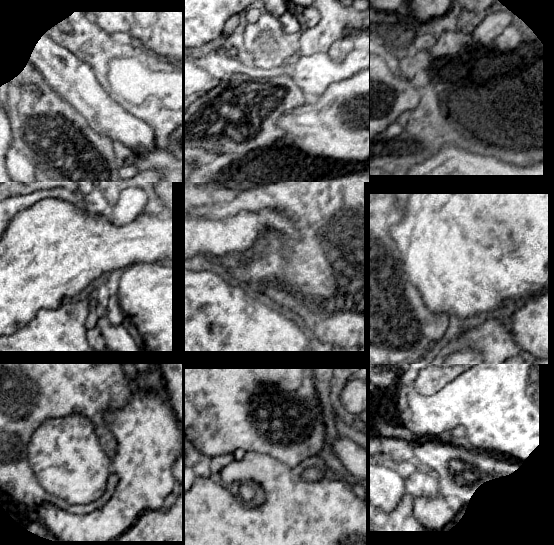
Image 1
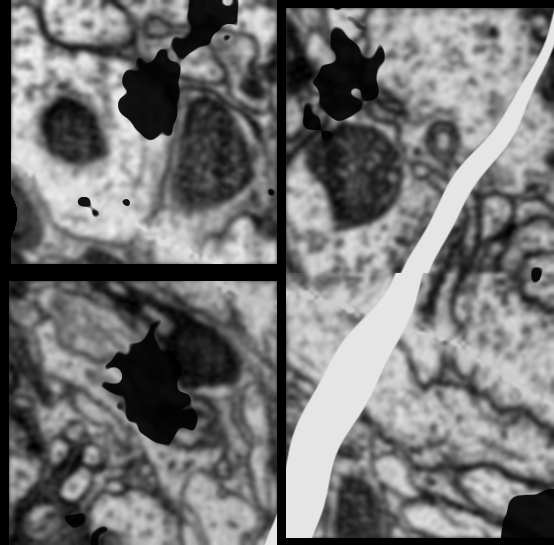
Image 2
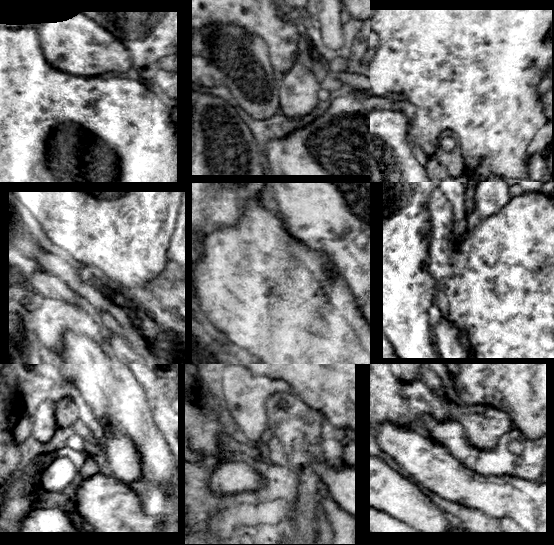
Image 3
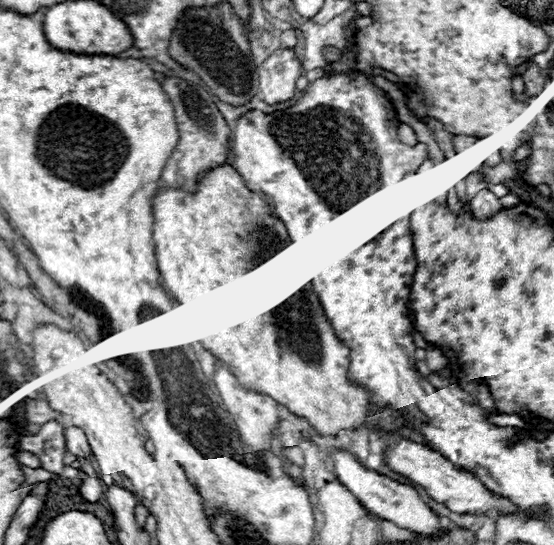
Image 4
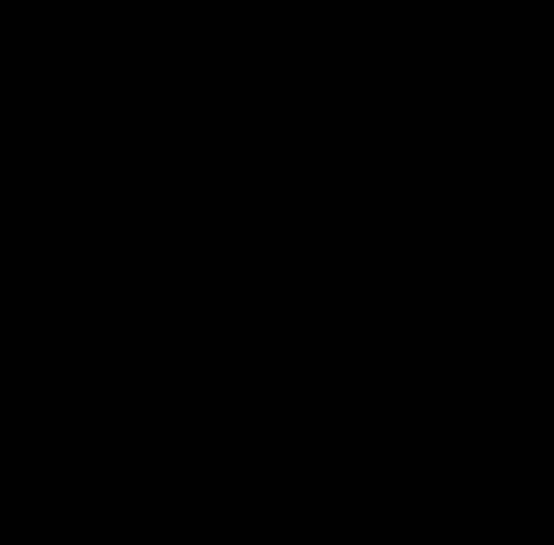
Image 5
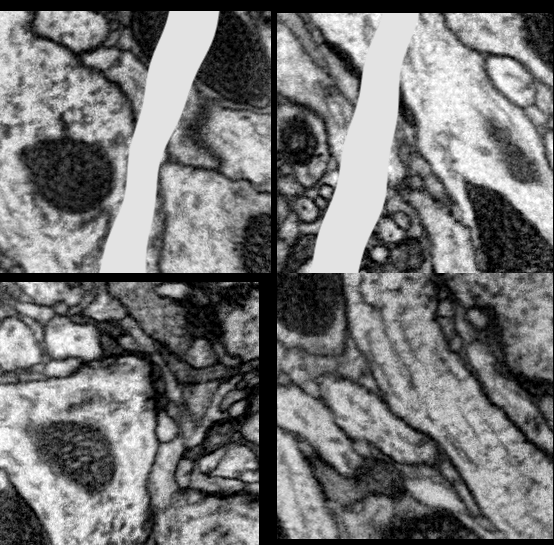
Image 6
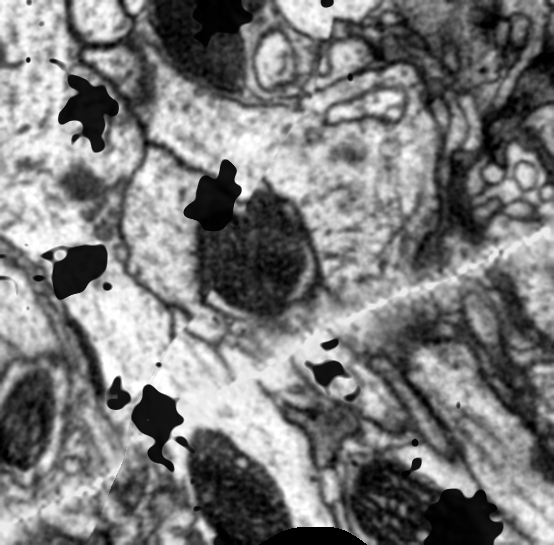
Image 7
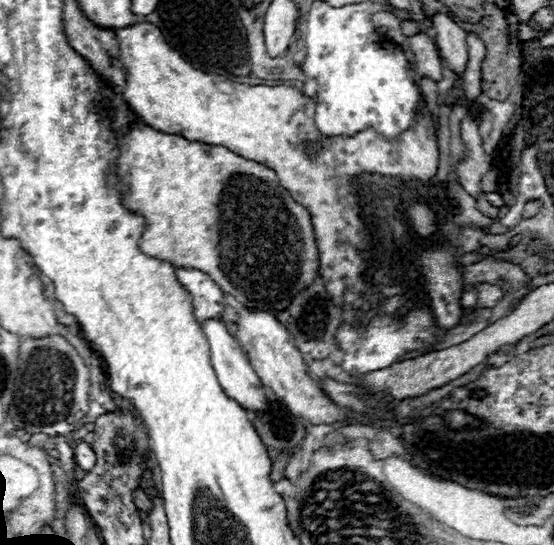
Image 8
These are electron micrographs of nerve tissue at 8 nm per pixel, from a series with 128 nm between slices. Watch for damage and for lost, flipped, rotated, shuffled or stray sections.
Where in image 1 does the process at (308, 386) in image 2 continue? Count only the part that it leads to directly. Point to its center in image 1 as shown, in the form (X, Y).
(129, 202)

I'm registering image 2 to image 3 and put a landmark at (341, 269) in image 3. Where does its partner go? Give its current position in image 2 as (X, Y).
(315, 270)

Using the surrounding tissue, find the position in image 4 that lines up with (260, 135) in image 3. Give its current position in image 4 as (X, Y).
(244, 130)

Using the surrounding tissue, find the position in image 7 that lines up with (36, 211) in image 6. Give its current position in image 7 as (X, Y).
(48, 213)

